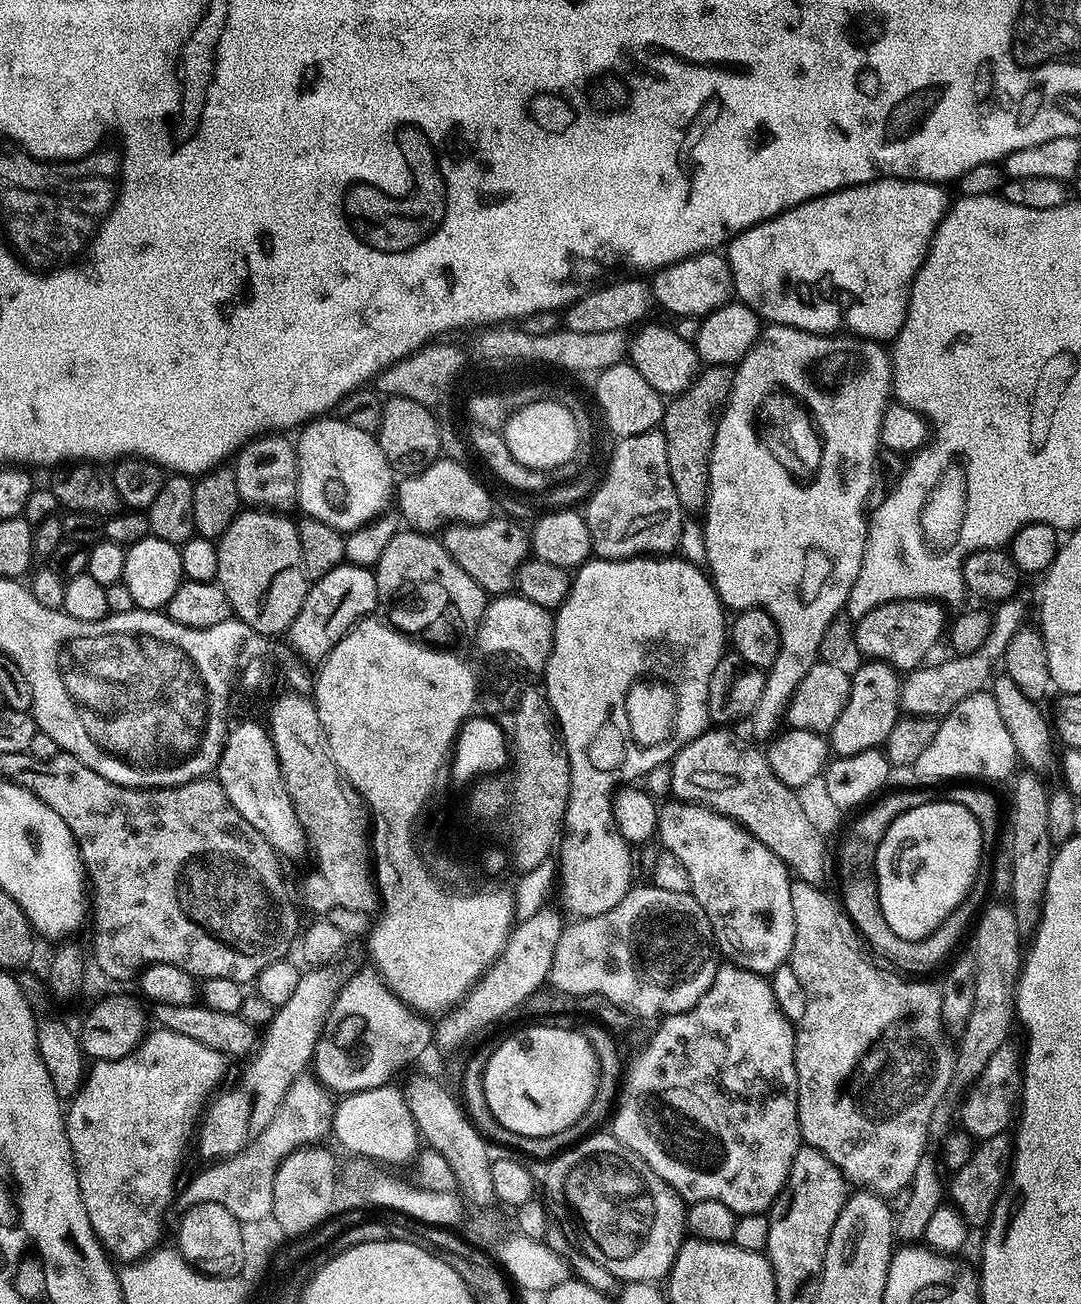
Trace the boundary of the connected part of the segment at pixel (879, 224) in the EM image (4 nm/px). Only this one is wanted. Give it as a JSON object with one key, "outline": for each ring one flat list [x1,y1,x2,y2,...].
{"outline":[[885,176,878,180,871,180,865,184,853,184,851,188,843,188,837,192,807,200,805,204,799,204,790,210,780,212,766,222,755,224,744,232,735,233,726,245,726,259,728,268,732,271,732,287,735,299,748,308,753,308,761,321,768,324,785,324,798,330,821,334,836,334,843,330,845,333,865,340,895,341,904,325,904,316,908,312,908,290,912,287,912,280,915,278,917,270,922,266,932,236,940,225,940,219,950,207,950,200,944,197,944,192,940,188,943,187,936,182,899,180,897,176]]}

